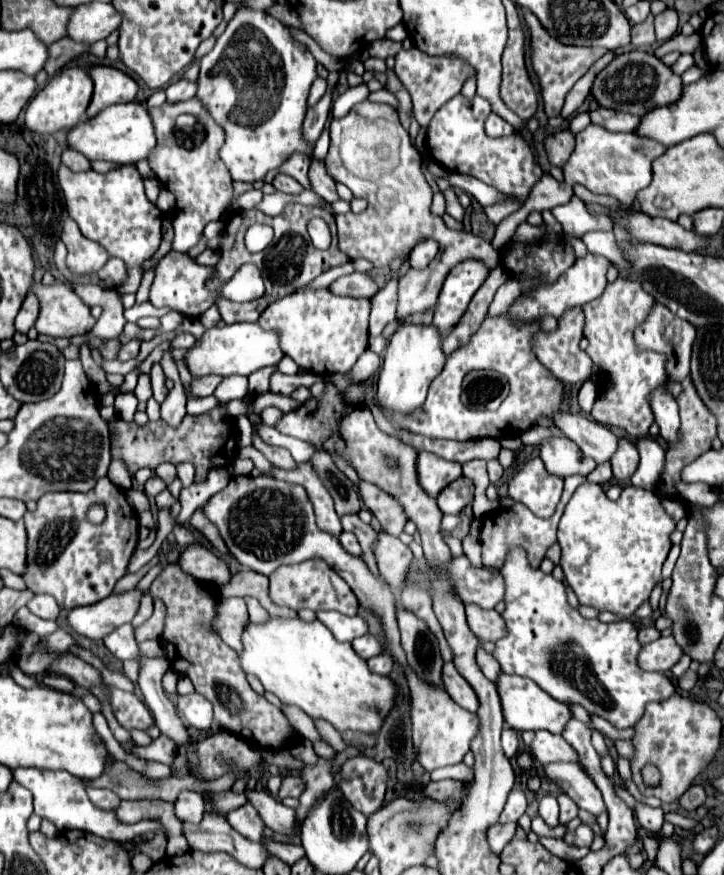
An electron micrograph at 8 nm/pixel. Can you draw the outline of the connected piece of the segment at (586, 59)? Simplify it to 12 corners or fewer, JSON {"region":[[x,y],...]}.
{"region":[[525,10],[545,114],[607,50],[563,46]]}

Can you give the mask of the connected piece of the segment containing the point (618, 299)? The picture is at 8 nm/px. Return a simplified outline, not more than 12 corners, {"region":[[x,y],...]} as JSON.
{"region":[[617,278],[581,306],[587,354],[603,370],[591,414],[647,436],[663,356],[637,352],[655,300]]}

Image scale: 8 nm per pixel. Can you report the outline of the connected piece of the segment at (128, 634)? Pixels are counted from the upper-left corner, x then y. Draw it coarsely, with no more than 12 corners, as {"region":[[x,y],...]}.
{"region":[[131,624],[103,642],[119,660],[139,656]]}

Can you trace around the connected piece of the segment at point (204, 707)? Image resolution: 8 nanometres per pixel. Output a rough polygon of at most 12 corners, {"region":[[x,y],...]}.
{"region":[[199,692],[179,696],[185,724],[209,730],[213,706]]}

